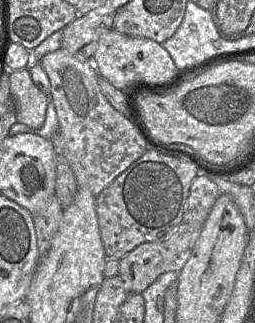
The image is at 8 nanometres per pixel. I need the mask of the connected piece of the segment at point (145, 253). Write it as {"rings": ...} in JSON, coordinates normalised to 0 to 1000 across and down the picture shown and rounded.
{"rings":[[[710,690],[675,728],[631,749],[561,752],[467,805],[467,848],[510,907],[557,907],[627,851],[651,842],[706,842],[737,808],[796,697]]]}

